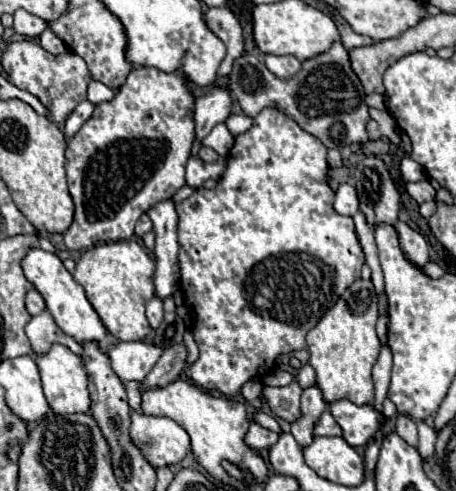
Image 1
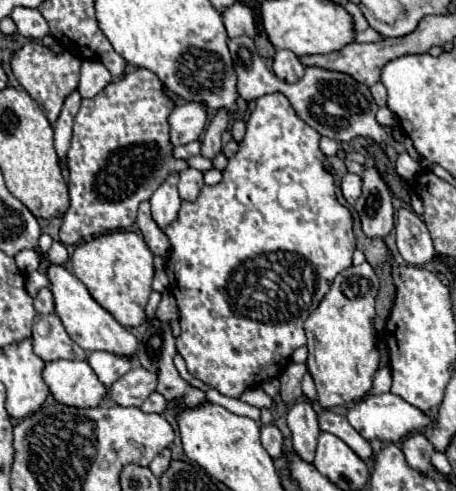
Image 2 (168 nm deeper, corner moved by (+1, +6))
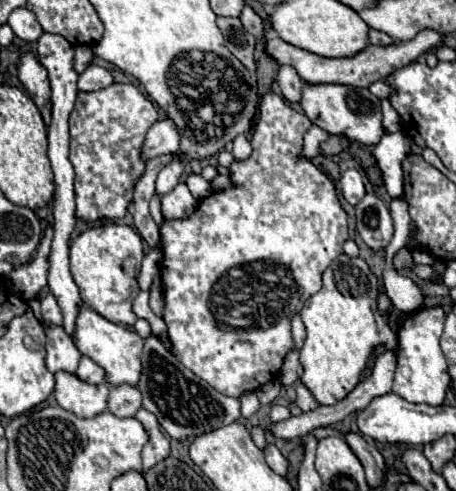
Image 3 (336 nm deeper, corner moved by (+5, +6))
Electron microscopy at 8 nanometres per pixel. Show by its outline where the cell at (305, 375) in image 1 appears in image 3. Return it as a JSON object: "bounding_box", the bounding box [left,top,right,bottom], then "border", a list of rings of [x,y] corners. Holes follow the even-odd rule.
{"bounding_box":[295,383,319,411],"border":[[[303,383],[297,385],[297,401],[295,403],[299,405],[301,411],[311,411],[311,409],[319,407],[319,403],[315,401],[315,397],[309,393],[309,389]]]}

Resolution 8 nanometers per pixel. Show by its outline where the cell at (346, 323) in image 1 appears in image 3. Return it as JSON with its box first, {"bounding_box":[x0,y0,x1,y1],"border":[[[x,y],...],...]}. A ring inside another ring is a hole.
{"bounding_box":[301,255,397,405],"border":[[[339,255],[323,273],[323,289],[309,297],[301,311],[301,319],[307,329],[307,339],[301,349],[301,383],[321,405],[335,405],[355,389],[378,345],[386,345],[386,350],[397,347],[397,337],[389,325],[389,319],[388,328],[377,328],[375,323],[375,291],[377,279],[369,265],[361,257],[351,259],[347,255]]]}

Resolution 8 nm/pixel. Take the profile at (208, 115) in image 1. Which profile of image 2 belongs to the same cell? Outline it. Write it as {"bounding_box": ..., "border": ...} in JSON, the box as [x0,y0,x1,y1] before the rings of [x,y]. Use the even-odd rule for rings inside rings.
{"bounding_box":[169,103,207,147],"border":[[[183,103],[169,115],[169,141],[179,147],[197,141],[207,121],[207,111],[197,103]]]}

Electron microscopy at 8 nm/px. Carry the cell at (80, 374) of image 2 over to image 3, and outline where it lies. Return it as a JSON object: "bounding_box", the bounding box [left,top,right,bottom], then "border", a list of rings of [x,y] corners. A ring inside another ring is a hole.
{"bounding_box":[55,373,107,417],"border":[[[55,373],[55,391],[57,403],[79,415],[79,417],[93,417],[107,409],[107,385],[89,385],[81,381],[75,373]]]}

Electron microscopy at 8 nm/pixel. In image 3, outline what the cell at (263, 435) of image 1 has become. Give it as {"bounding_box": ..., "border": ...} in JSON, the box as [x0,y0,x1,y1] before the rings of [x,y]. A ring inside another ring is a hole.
{"bounding_box":[263,443,287,475],"border":[[[267,443],[265,449],[263,449],[263,453],[265,453],[267,465],[269,465],[275,473],[279,473],[279,475],[285,475],[285,473],[287,473],[287,459],[281,455],[281,451],[279,451],[273,443]]]}

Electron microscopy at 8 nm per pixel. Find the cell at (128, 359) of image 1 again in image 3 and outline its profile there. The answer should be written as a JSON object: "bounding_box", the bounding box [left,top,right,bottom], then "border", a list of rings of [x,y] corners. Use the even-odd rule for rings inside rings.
{"bounding_box":[75,357,105,385],"border":[[[81,357],[81,363],[79,363],[75,375],[79,379],[83,379],[85,383],[93,383],[93,385],[105,383],[105,369],[101,369],[95,361],[89,361],[89,357]]]}

